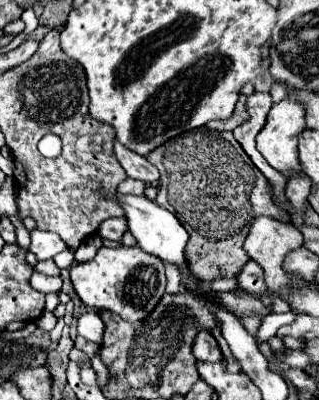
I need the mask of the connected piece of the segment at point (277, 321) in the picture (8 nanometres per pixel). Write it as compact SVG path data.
M292 311L283 314L273 313L265 317L262 325L258 329L256 336L257 344L267 342L271 336L274 336L279 327L292 323L295 320L295 314Z

